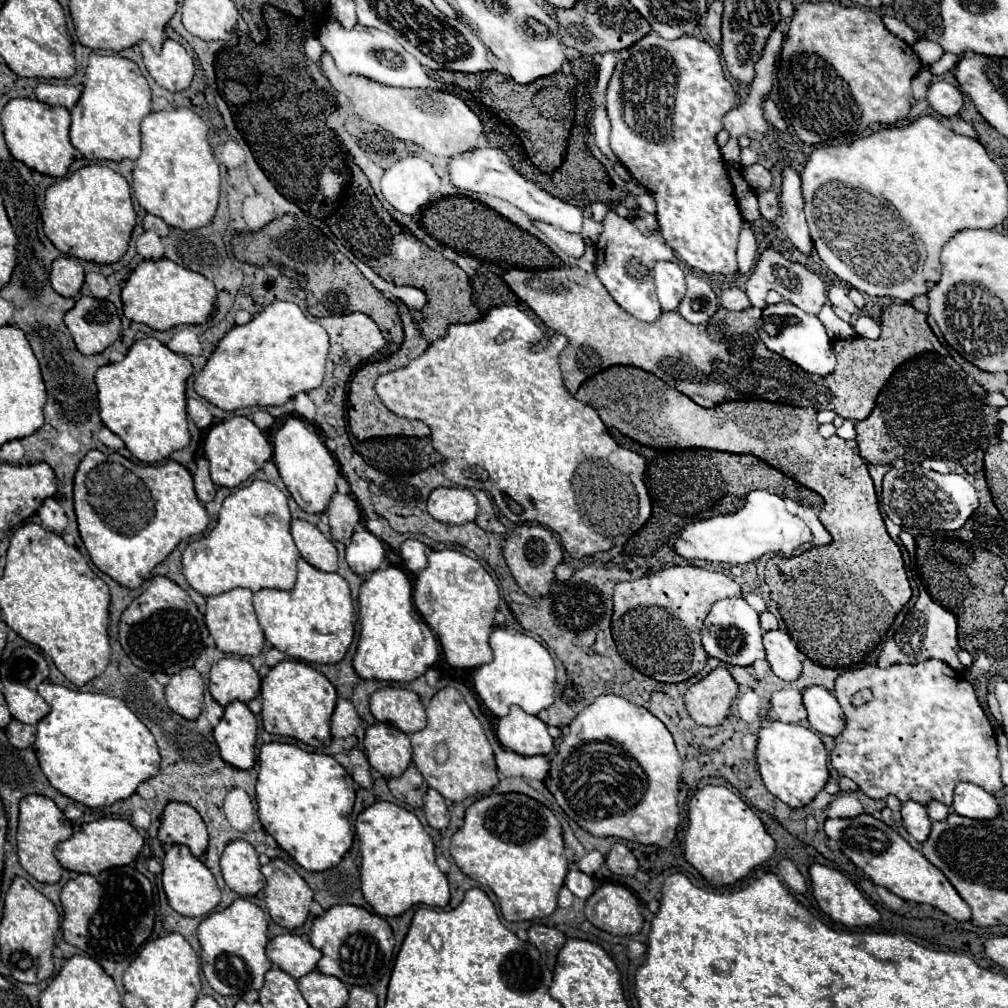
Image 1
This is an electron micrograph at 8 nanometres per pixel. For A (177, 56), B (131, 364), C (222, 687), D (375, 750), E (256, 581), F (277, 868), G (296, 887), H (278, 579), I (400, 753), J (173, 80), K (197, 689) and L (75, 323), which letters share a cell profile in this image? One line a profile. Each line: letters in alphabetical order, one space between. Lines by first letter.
A J
B
C
D I
E H
F G
K
L

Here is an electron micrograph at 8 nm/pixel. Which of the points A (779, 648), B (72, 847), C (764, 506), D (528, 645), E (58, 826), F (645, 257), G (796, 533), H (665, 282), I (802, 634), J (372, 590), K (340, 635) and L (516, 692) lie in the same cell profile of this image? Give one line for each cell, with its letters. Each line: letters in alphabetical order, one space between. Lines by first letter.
A
B
C G
D L
E
F
H
I
J
K

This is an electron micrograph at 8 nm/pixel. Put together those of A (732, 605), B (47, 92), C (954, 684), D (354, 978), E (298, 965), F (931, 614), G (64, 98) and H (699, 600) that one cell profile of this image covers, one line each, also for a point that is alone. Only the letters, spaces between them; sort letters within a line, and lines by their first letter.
A
B G
C
D
E
F
H

